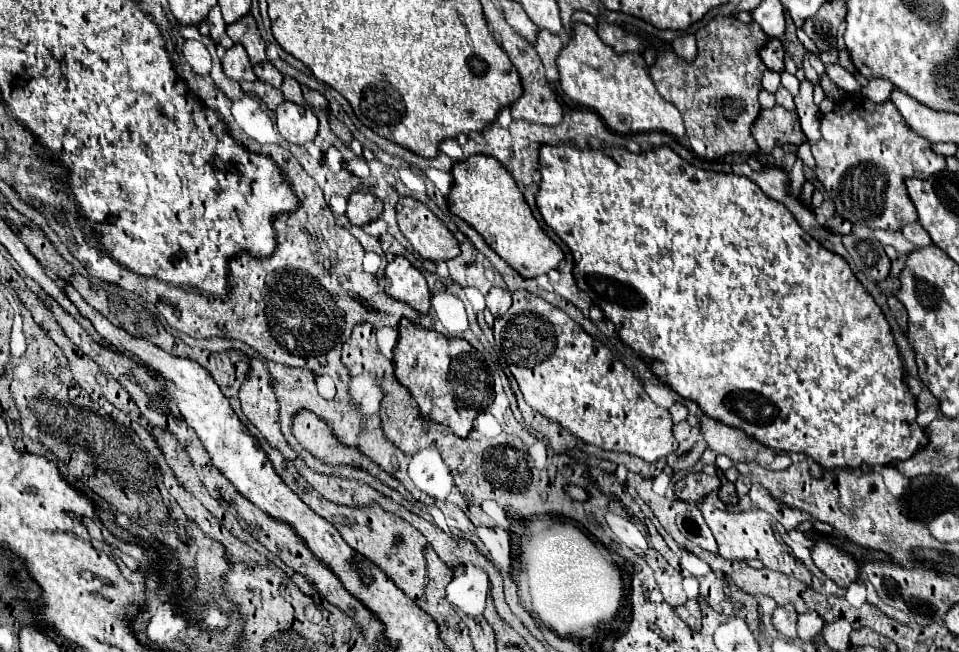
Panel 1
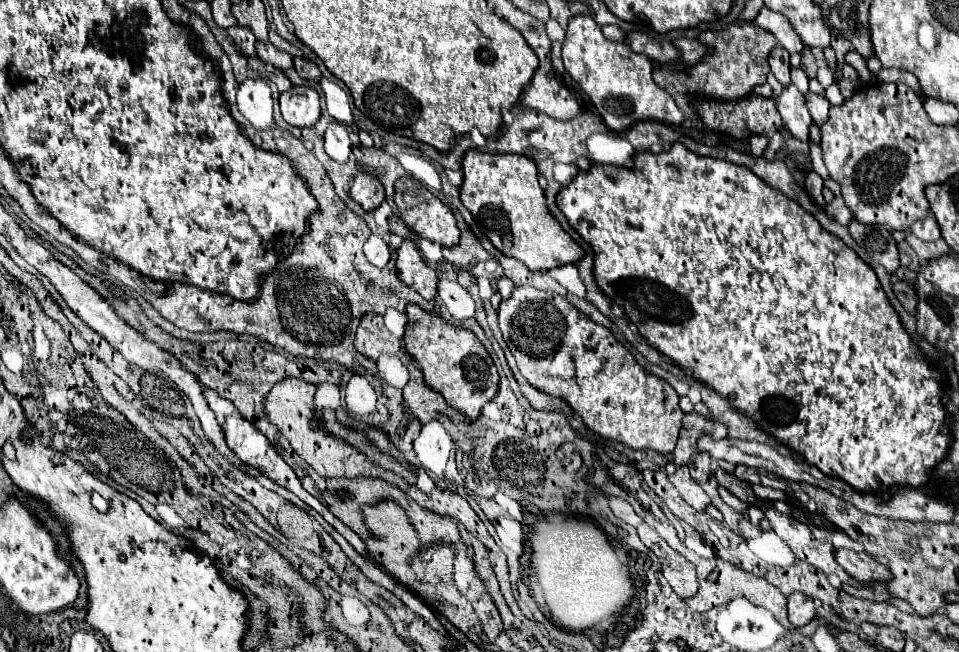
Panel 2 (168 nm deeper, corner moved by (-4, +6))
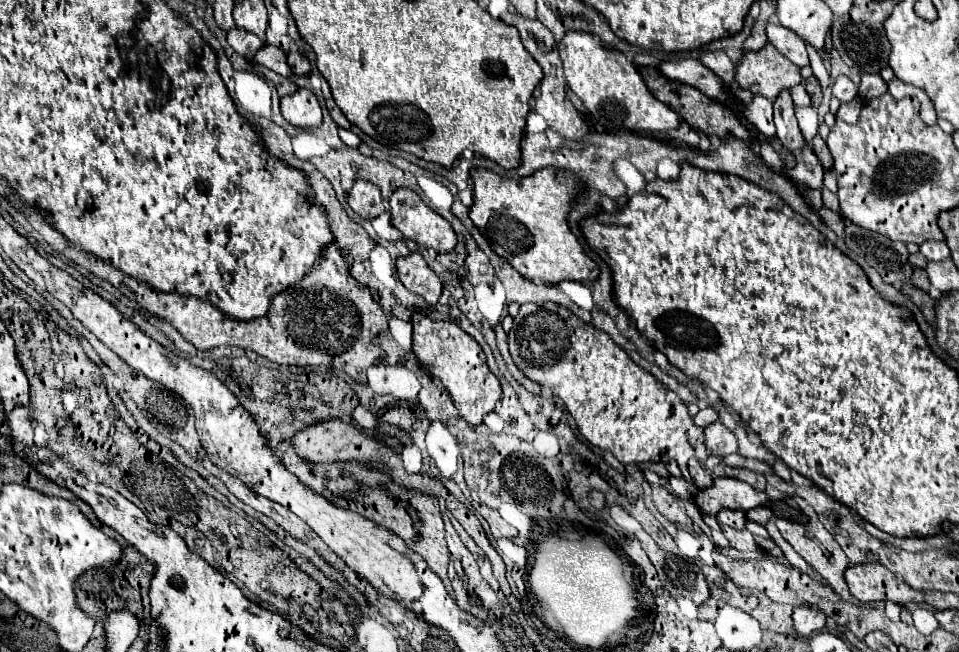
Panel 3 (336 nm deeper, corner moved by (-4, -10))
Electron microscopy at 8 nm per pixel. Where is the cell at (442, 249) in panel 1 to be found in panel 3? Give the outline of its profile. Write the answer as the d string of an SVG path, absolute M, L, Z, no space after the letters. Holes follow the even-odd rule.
M398 188L390 196L390 212L392 224L404 234L406 240L434 248L438 254L454 250L456 234L450 222L426 206L416 192Z

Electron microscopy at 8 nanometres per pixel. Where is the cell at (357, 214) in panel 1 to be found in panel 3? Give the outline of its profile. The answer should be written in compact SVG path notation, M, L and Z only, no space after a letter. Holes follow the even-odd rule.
M356 180L352 190L348 192L350 208L364 220L372 220L384 212L384 200L380 190L366 180Z

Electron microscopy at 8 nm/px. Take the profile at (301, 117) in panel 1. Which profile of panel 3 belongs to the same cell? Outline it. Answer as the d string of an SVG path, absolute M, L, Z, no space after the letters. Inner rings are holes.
M296 90L292 96L282 98L280 110L284 120L292 126L318 128L322 124L320 102L310 90Z

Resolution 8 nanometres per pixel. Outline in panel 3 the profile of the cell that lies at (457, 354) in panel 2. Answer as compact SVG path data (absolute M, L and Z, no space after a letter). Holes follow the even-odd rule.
M414 312L412 324L414 324L412 352L416 354L418 362L432 374L432 378L438 378L444 384L460 416L470 426L482 424L482 418L488 412L492 412L496 402L500 400L502 390L498 378L490 372L486 364L486 356L480 344L470 334L462 332L454 322L434 322L428 316Z

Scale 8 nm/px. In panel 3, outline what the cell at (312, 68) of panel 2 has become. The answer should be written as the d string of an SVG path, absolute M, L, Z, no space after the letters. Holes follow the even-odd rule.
M292 48L288 52L288 64L296 76L308 76L310 74L310 62L296 48Z

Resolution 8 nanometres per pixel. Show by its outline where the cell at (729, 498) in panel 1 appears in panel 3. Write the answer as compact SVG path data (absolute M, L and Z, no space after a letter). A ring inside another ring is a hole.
M760 506L760 508L754 508L754 510L746 512L746 518L754 520L754 522L758 522L762 526L766 526L766 522L772 518L772 510L770 510L770 506Z

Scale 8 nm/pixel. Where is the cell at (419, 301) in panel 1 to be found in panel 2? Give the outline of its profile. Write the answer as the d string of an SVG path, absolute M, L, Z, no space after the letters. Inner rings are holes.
M404 240L398 248L398 260L396 260L398 276L400 280L414 288L420 296L426 300L432 300L436 296L436 284L438 276L436 272L422 260L416 244L412 240Z

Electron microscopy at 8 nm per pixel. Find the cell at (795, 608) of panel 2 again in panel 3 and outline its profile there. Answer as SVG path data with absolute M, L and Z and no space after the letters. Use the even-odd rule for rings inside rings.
M810 606L794 608L792 620L794 620L794 628L800 636L810 636L824 628L824 612L812 610Z

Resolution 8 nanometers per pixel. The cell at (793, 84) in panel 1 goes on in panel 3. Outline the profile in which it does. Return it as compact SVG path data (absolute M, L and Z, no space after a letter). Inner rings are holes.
M804 84L794 86L794 88L790 90L790 94L792 94L792 100L794 100L794 106L810 106L810 104L812 104L812 102L810 102L810 96L808 96L808 92L806 92L806 88L804 88Z

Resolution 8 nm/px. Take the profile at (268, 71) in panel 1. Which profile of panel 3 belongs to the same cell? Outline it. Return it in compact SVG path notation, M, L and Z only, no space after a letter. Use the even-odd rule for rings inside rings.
M264 44L264 46L260 48L260 52L256 54L256 62L258 62L260 66L270 68L272 72L276 72L276 74L280 74L280 76L284 76L284 78L288 78L288 76L292 74L292 70L290 70L290 66L288 66L288 62L286 62L286 54L284 54L282 50L270 46L270 44Z

